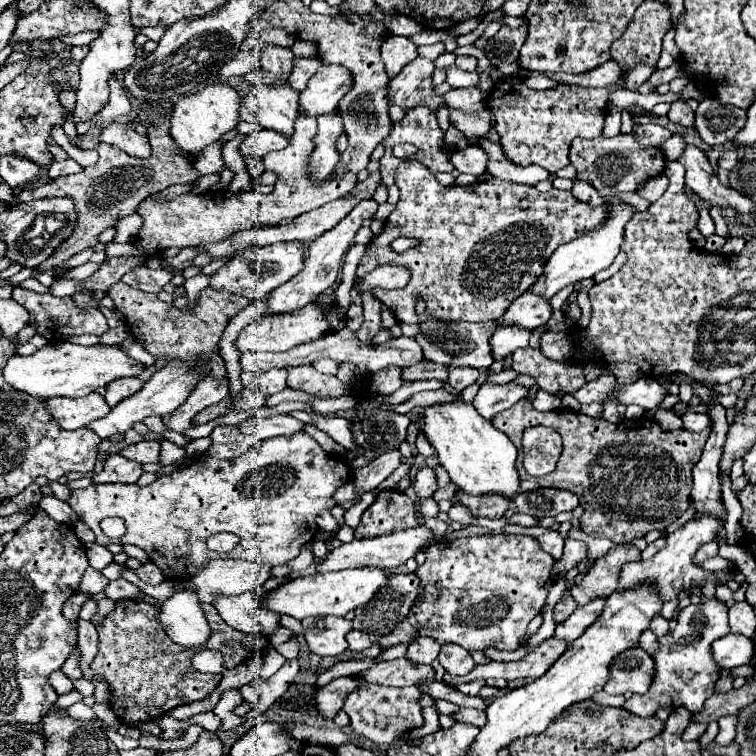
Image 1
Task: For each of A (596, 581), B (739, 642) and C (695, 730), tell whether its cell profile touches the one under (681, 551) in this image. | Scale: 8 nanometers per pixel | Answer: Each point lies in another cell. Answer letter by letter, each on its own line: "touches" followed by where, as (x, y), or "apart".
A: touches (621, 570)
B: apart
C: apart

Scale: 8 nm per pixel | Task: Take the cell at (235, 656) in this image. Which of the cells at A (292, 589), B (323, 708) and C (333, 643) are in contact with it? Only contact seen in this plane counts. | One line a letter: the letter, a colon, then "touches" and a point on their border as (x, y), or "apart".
A: apart
B: apart
C: apart

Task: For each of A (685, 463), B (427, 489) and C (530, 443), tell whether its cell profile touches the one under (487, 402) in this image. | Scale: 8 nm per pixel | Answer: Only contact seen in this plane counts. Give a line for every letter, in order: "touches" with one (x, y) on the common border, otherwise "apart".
A: touches (507, 408)
B: apart
C: apart

